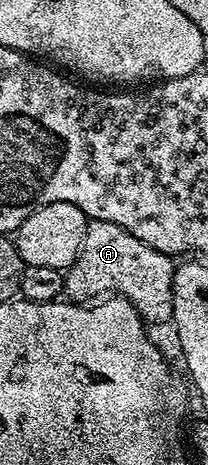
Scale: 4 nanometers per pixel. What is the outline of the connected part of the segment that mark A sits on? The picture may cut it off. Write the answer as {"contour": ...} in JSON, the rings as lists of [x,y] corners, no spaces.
{"contour":[[[89,220],[82,250],[64,272],[64,286],[69,301],[87,301],[88,292],[115,294],[131,302],[145,321],[168,322],[172,319],[172,287],[176,270],[173,257],[146,246],[146,242],[138,242],[130,230],[114,226],[114,222]]]}

